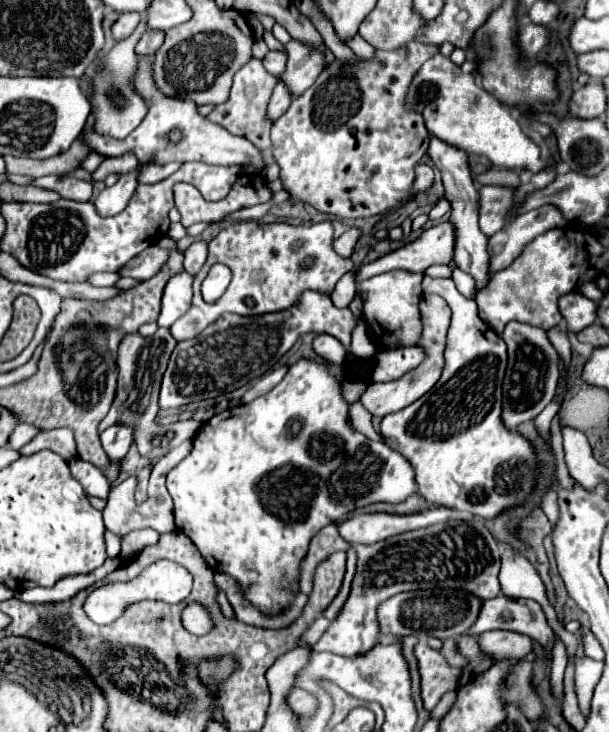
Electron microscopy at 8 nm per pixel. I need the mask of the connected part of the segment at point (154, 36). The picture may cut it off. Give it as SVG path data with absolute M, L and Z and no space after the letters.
M150 29L150 31L146 31L146 33L142 35L142 39L138 41L136 51L138 51L140 55L154 55L154 53L156 53L156 49L160 49L160 47L162 47L164 37L166 37L166 33L164 33L164 31Z

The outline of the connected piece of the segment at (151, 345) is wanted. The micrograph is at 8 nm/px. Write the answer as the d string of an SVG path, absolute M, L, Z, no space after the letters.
M158 329L152 337L142 337L140 333L128 333L120 345L118 345L118 369L120 369L120 377L118 377L118 393L114 399L114 405L110 407L106 419L98 426L99 434L116 423L124 423L124 425L138 425L138 433L134 435L134 443L140 449L140 455L150 457L150 427L156 425L156 411L150 413L152 409L158 409L156 401L158 395L154 399L154 395L150 393L150 389L160 389L162 383L162 375L166 371L168 359L172 349L176 347L176 339L170 335L168 329Z

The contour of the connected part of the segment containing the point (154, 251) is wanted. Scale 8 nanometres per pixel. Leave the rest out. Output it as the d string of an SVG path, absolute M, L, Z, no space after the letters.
M152 245L150 249L142 251L138 257L130 259L118 273L122 277L134 277L134 279L150 279L162 265L166 263L166 249L160 245Z

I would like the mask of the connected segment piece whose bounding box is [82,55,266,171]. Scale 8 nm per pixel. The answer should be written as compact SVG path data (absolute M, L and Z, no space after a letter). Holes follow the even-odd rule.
M138 57L138 67L134 71L132 77L132 89L148 103L148 115L144 117L144 121L130 133L130 137L118 141L106 135L100 135L94 131L94 121L96 121L96 113L92 111L84 131L82 131L82 141L86 147L90 147L92 151L104 155L104 157L120 157L126 153L134 153L140 161L140 165L166 165L170 161L204 161L204 163L212 163L212 165L254 165L258 171L264 169L266 159L264 153L260 149L256 149L250 141L246 141L244 137L236 137L232 133L228 133L226 129L222 129L220 125L214 125L210 119L202 117L198 113L198 105L194 101L182 101L180 97L166 97L164 93L160 93L160 89L154 85L154 71L152 71L152 61L150 57ZM178 129L182 133L180 141L172 143L168 139L168 133Z

